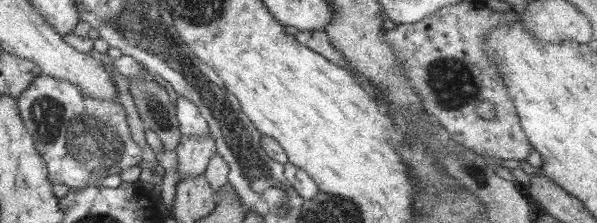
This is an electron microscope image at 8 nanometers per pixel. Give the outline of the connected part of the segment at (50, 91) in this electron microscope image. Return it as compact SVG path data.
M43 74L37 76L17 99L21 118L33 137L35 149L45 160L53 184L68 185L70 188L95 186L104 177L120 174L142 159L142 150L132 140L126 112L119 101L97 101L81 93L76 85Z

